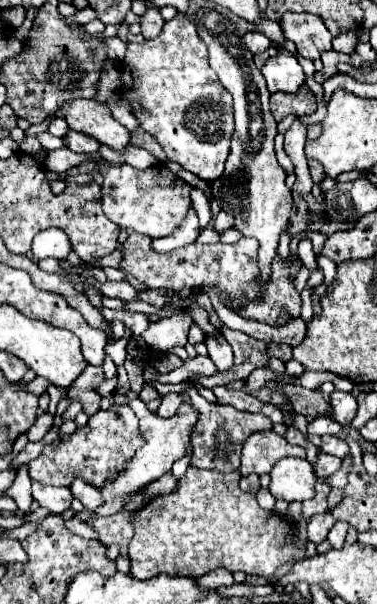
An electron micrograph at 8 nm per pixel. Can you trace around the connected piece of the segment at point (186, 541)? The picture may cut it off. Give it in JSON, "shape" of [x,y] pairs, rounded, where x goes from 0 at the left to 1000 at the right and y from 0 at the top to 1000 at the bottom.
{"shape":[[[501,772],[464,811],[347,848],[358,887],[342,901],[347,950],[369,960],[401,954],[538,954],[570,940],[687,950],[719,957],[740,937],[809,924],[809,897],[793,897],[788,864],[698,844],[671,815],[634,808],[639,785]]]}

